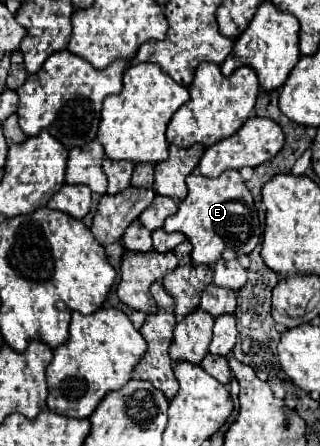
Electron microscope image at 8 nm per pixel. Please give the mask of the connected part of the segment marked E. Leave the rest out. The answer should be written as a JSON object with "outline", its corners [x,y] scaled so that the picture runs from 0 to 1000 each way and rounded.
{"outline":[[[709,379],[691,397],[628,397],[628,388],[584,392],[584,442],[559,455],[553,478],[516,491],[509,513],[566,518],[603,549],[603,590],[659,594],[684,576],[734,581],[741,572],[784,567],[809,545],[809,487],[791,460],[791,442],[753,401],[741,379]]]}

